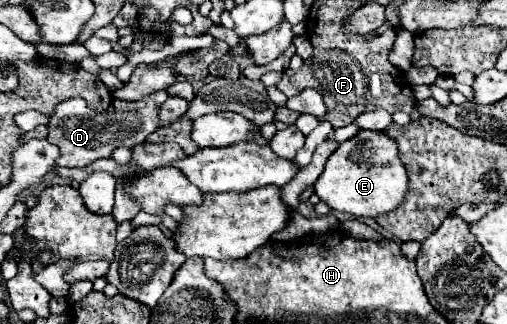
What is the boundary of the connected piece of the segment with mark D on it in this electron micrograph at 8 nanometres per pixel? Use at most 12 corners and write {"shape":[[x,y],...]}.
{"shape":[[160,90],[96,112],[58,104],[48,142],[58,166],[84,168],[136,146],[158,128]]}

